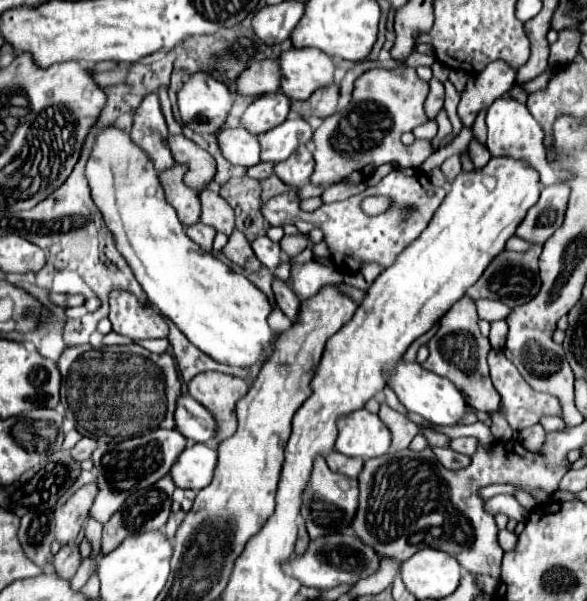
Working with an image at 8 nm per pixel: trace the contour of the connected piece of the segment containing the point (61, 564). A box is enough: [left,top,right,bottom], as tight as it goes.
[52,544,82,578]

